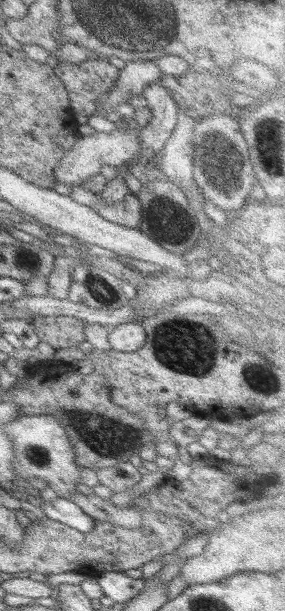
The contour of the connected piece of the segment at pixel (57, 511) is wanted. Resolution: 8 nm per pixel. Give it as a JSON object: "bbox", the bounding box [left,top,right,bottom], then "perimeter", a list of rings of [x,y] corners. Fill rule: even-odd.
{"bbox":[38,497,93,533],"perimeter":[[[56,497],[52,502],[44,500],[44,505],[38,507],[48,519],[60,523],[79,533],[88,533],[92,530],[93,520],[89,515],[86,515],[72,501]]]}

